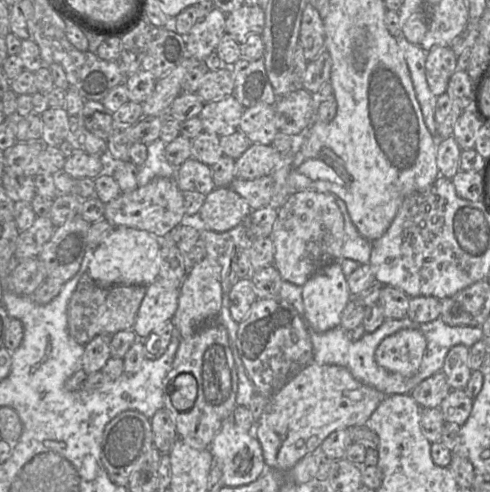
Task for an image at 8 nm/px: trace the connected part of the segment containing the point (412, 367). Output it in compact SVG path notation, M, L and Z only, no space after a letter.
M402 329L381 341L375 361L387 372L410 378L417 373L426 347L426 338L419 330Z

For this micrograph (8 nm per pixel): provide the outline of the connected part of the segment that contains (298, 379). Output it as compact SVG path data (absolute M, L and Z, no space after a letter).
M316 363L307 366L268 400L260 420L254 423L253 432L261 444L267 469L287 475L304 456L319 452L320 445L331 433L367 424L371 414L385 396L375 388L356 380L345 367Z

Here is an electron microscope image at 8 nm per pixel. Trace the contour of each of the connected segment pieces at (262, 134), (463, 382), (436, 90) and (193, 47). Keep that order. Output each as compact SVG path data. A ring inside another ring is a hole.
M258 104L246 108L240 119L239 130L251 144L272 145L279 132L274 105Z
M462 344L453 346L445 357L442 372L451 390L465 390L472 373L469 348Z
M437 46L427 52L426 79L436 97L446 93L449 79L457 70L457 59L451 46Z
M214 8L204 19L200 19L188 35L185 37L185 44L188 50L188 57L195 57L203 61L207 56L216 51L221 38L226 34L226 13Z

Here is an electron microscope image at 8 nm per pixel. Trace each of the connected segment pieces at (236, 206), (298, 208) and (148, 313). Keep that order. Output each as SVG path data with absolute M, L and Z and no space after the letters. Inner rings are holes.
M219 187L206 195L196 218L202 229L222 233L235 228L252 212L244 198L230 187Z
M315 190L292 194L278 209L270 238L274 245L273 266L283 281L303 286L321 267L342 259L344 218L335 196Z
M158 279L146 286L146 293L138 309L132 328L144 341L153 331L172 321L177 308L180 289L166 287Z

